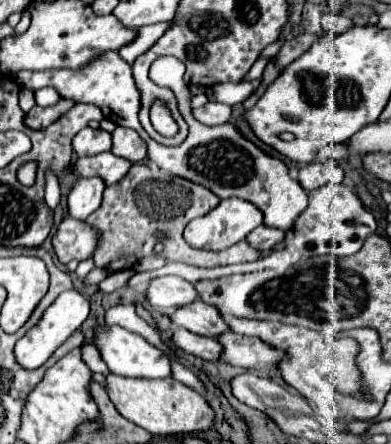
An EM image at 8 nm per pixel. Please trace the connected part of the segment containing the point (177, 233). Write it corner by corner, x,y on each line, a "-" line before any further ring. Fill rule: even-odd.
133,165
119,183
109,185
105,189
101,207
87,217
89,225
101,231
101,245
93,257
95,267
103,267
107,271
123,271
137,265
143,257
155,255
153,251
155,231
167,231
165,247
161,253
161,257
167,263
215,267
215,265
231,265
231,263
259,259
261,253
253,249
247,241
241,241
233,245
233,249
225,251
203,251
203,249
193,249
183,239
185,225
191,219
211,211
215,205
219,205
219,197
201,185
193,185
191,181
173,177
169,173
155,173
147,165

